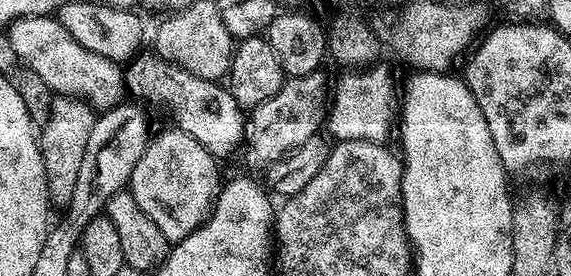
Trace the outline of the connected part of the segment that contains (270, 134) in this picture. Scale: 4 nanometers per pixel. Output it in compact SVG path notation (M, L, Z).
M317 69L308 76L287 77L272 100L264 100L264 104L249 111L244 131L244 151L246 162L252 169L261 171L271 166L276 160L300 148L304 140L315 137L321 126L323 129L328 118L328 78L326 82L322 73L321 69Z

